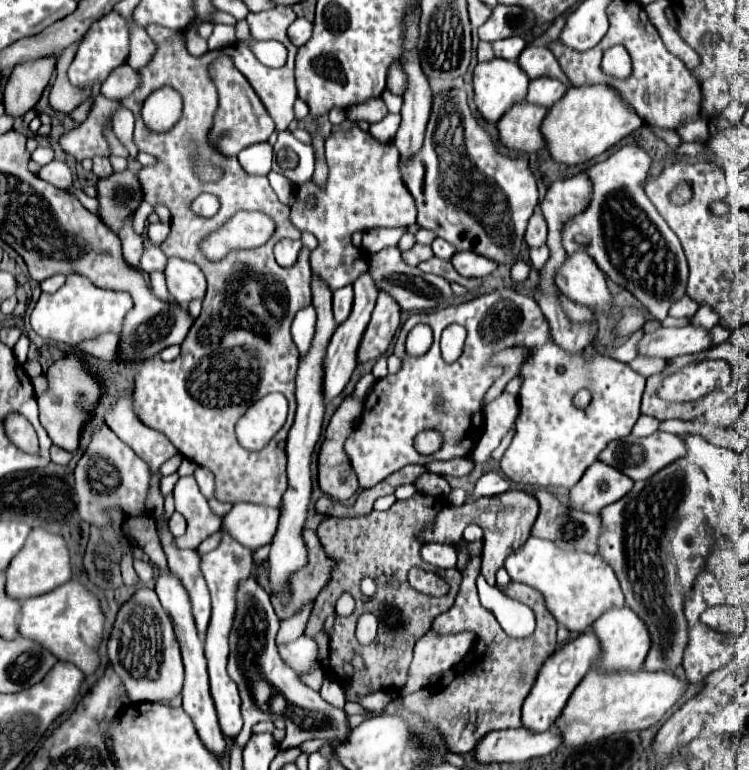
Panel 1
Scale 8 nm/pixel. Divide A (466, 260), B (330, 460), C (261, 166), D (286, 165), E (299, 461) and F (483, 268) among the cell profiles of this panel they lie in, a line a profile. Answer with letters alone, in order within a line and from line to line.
A F
B
C
D
E

